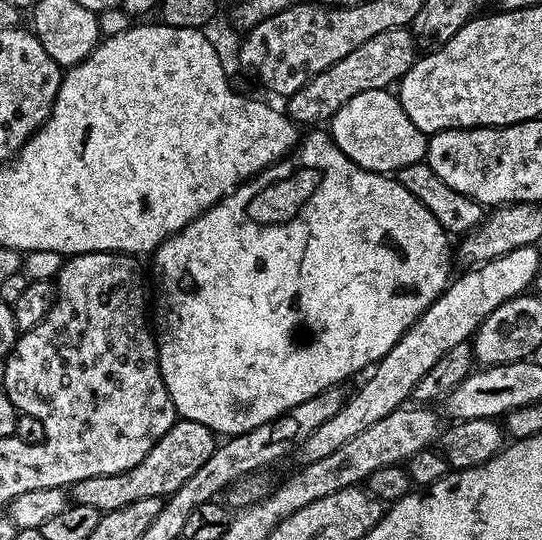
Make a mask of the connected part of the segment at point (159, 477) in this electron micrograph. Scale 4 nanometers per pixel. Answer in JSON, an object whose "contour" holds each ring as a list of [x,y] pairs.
{"contour":[[[178,418],[176,423],[159,437],[159,441],[131,469],[123,473],[114,475],[104,475],[103,477],[87,477],[83,481],[72,484],[71,499],[73,503],[79,505],[91,505],[91,509],[99,509],[101,512],[114,511],[123,509],[123,505],[131,505],[134,501],[140,501],[146,497],[159,497],[164,500],[187,477],[193,476],[199,468],[202,467],[203,461],[211,457],[211,453],[217,448],[218,440],[214,432],[207,429],[207,425],[199,425],[199,421]]]}

